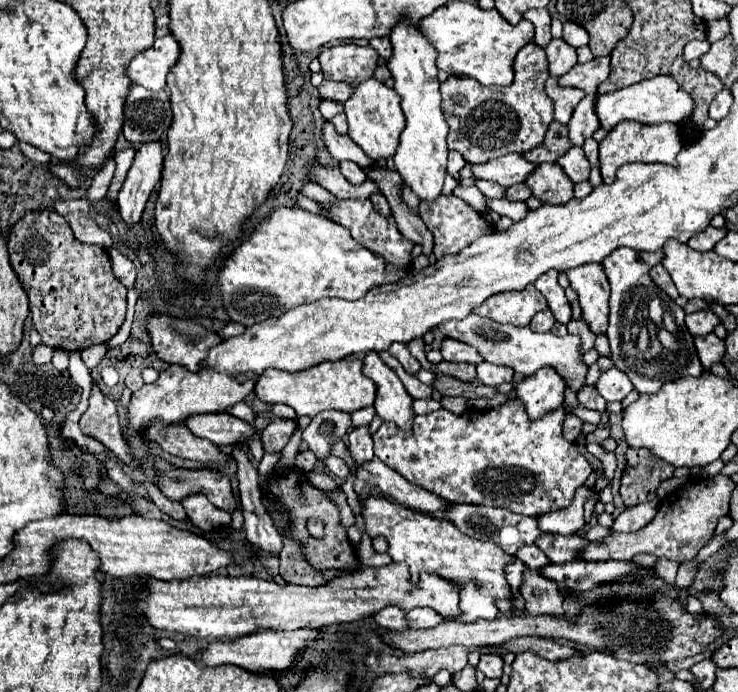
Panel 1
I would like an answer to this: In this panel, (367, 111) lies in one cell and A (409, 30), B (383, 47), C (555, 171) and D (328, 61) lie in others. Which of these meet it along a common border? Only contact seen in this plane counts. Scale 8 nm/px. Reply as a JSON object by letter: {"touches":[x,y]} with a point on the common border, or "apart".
{"A":{"touches":[404,117]},"B":"apart","C":"apart","D":{"touches":[363,81]}}

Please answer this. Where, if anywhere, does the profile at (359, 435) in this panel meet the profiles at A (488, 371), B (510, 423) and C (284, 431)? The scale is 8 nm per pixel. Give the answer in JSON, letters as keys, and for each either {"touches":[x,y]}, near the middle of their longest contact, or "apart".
{"A":"apart","B":{"touches":[373,444]},"C":"apart"}

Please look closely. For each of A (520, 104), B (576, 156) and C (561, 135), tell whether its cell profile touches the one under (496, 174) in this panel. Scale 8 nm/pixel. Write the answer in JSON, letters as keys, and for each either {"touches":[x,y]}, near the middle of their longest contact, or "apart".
{"A":{"touches":[496,157]},"B":"apart","C":{"touches":[528,159]}}

